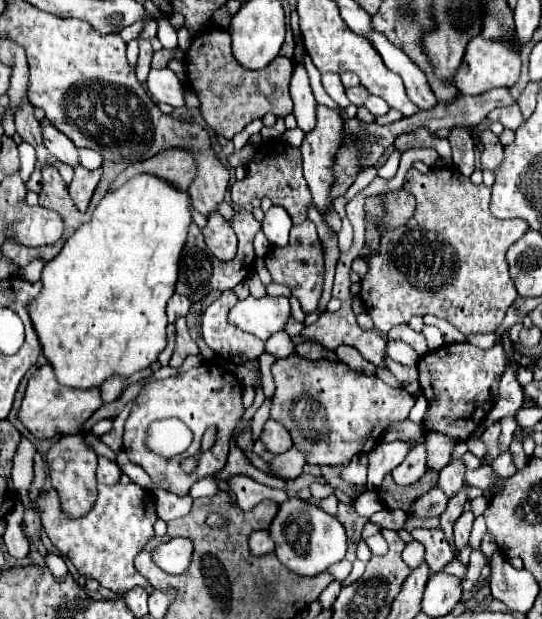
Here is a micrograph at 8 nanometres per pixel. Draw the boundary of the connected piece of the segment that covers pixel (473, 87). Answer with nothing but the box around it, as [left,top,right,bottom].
[454,37,520,95]

